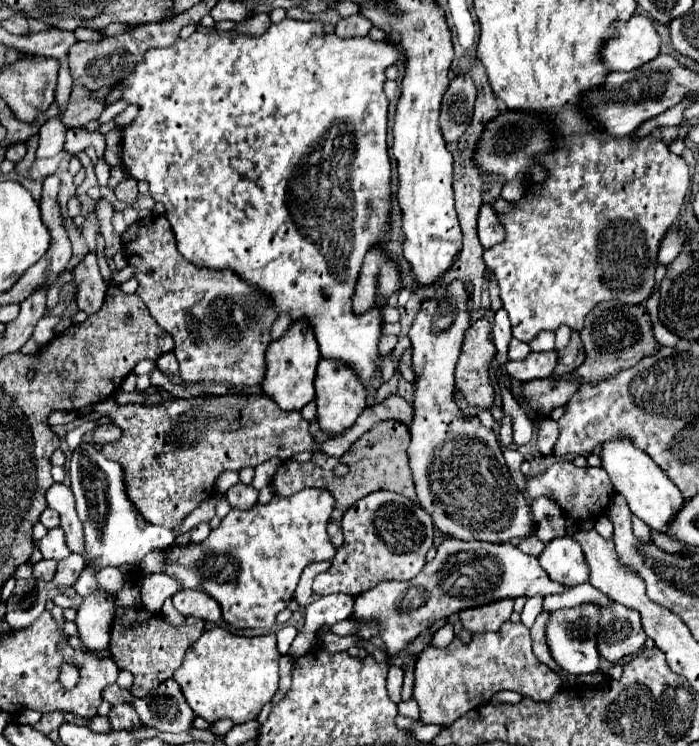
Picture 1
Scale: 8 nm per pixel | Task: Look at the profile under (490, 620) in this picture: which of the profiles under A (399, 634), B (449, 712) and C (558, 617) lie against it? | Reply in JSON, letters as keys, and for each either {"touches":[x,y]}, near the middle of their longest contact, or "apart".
{"A":{"touches":[485,603]},"B":{"touches":[491,630]},"C":"apart"}

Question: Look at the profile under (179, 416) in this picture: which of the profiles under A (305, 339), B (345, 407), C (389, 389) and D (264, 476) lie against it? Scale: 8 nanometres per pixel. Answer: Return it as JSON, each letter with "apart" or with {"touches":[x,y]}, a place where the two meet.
{"A":{"touches":[279,405]},"B":{"touches":[351,425]},"C":{"touches":[384,398]},"D":{"touches":[268,460]}}

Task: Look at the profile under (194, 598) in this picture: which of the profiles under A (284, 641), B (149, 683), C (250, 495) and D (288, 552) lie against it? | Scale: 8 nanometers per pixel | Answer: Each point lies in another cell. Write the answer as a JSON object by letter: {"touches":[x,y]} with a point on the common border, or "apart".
{"A":"apart","B":{"touches":[197,616]},"C":"apart","D":{"touches":[210,595]}}

